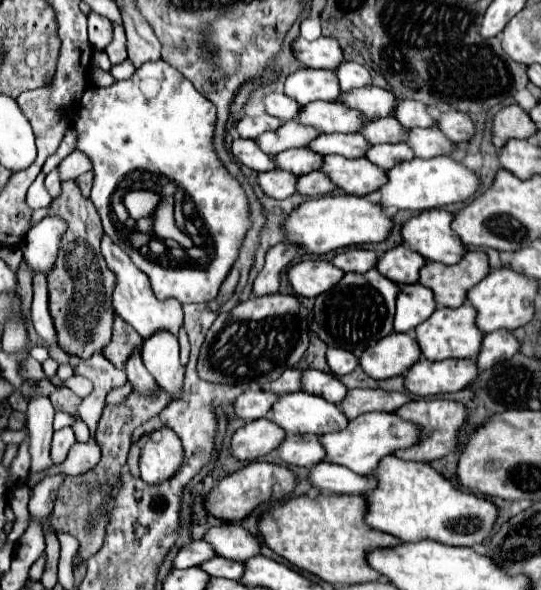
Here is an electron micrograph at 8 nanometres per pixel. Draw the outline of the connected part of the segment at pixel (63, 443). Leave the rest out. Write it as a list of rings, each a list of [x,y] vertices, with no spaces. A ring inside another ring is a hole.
[[[70,427],[54,431],[54,439],[52,439],[52,445],[50,445],[50,459],[52,459],[52,463],[62,463],[66,459],[68,449],[74,445],[74,441],[76,441],[76,437],[74,437]]]

